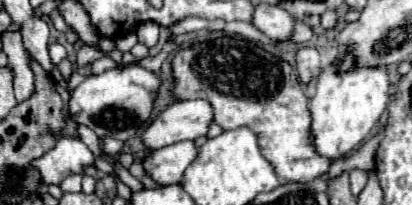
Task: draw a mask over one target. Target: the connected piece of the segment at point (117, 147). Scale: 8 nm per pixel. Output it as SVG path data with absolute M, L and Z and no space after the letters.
M104 136L102 138L102 148L106 154L112 154L112 156L118 156L122 152L122 142L116 140L116 138L110 138L110 136Z

